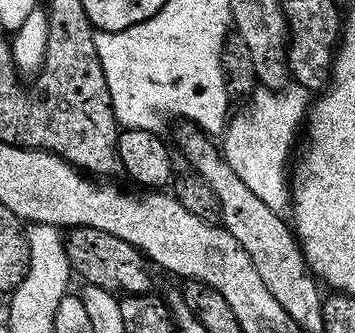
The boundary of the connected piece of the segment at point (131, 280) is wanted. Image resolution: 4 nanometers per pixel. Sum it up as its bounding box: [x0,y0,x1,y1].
[65,225,152,295]

